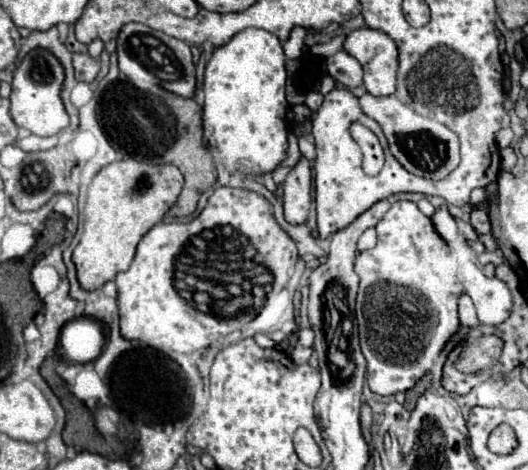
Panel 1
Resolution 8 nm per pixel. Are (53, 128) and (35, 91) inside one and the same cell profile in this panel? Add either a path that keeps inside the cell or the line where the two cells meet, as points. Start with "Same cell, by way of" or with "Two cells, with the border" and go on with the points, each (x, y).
Same cell, by way of (42, 93)

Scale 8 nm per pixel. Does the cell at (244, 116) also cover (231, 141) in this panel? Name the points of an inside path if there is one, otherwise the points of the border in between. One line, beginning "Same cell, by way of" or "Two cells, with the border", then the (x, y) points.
Same cell, by way of (239, 130)

